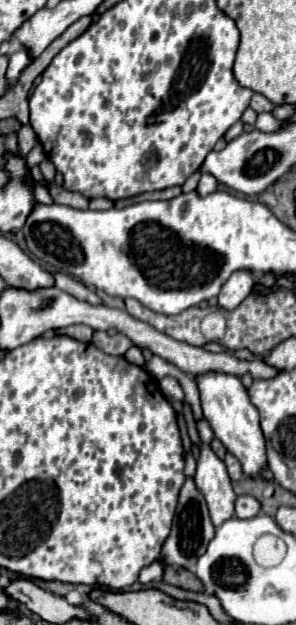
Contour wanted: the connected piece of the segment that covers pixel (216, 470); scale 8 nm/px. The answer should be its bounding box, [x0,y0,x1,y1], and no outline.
[193,419,237,527]

